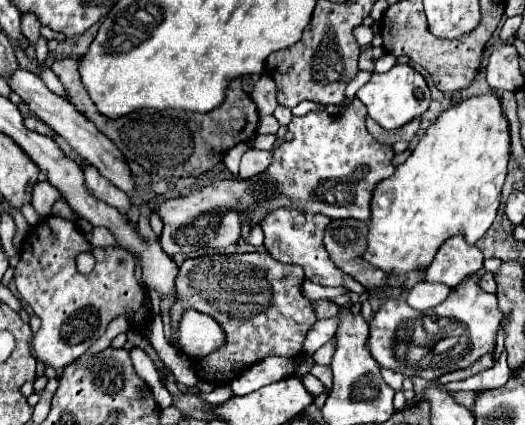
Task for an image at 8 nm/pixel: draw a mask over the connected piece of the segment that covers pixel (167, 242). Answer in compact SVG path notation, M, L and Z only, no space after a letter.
M354 99L348 107L346 113L342 115L328 115L326 111L310 111L304 117L292 117L290 131L294 133L292 141L284 141L280 147L274 149L272 155L272 165L260 173L260 185L258 177L252 179L216 179L206 187L190 191L190 195L184 197L174 197L162 201L162 207L154 207L158 215L164 221L164 231L162 231L162 249L168 255L176 253L192 253L202 247L218 247L226 249L230 245L236 245L240 235L242 235L242 217L248 227L256 227L264 221L268 213L272 213L278 207L296 207L298 211L312 211L312 213L322 213L330 219L360 219L368 221L370 219L370 201L372 201L372 191L374 187L390 177L394 173L392 157L394 151L390 145L378 143L364 125L366 119L366 107L360 103L360 99Z

